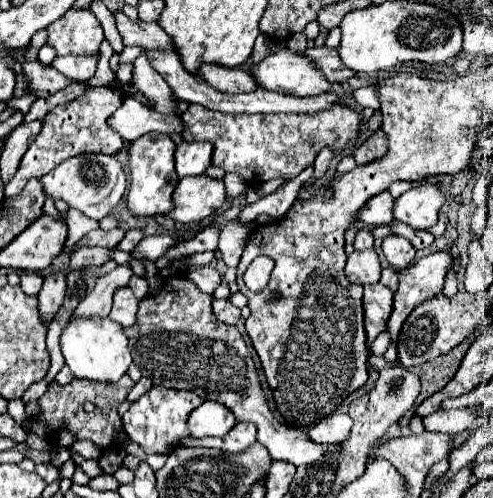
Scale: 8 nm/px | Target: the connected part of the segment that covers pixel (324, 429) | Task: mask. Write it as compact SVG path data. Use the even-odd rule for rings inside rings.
M330 415L310 429L310 437L316 443L342 443L350 437L350 415Z

